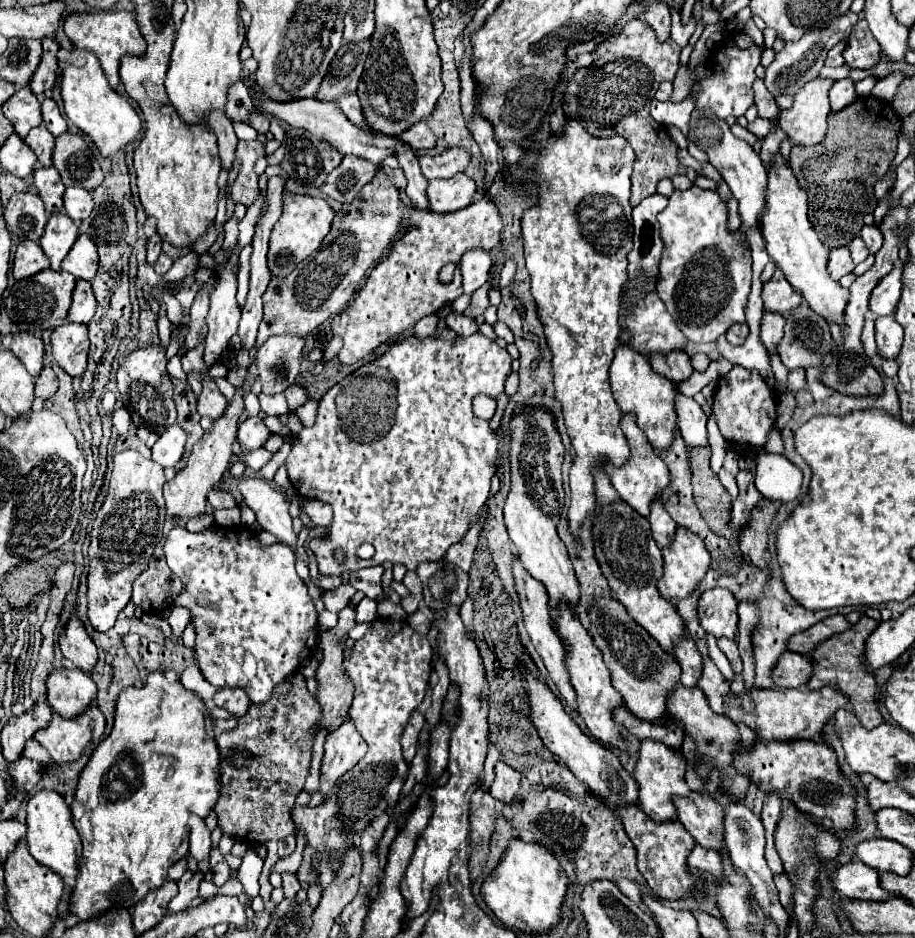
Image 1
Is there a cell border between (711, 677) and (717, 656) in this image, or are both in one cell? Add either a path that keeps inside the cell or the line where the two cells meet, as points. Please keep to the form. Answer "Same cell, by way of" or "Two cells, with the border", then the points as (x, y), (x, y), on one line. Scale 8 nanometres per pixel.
Two cells, with the border (709, 657), (714, 661), (723, 677), (730, 682)

